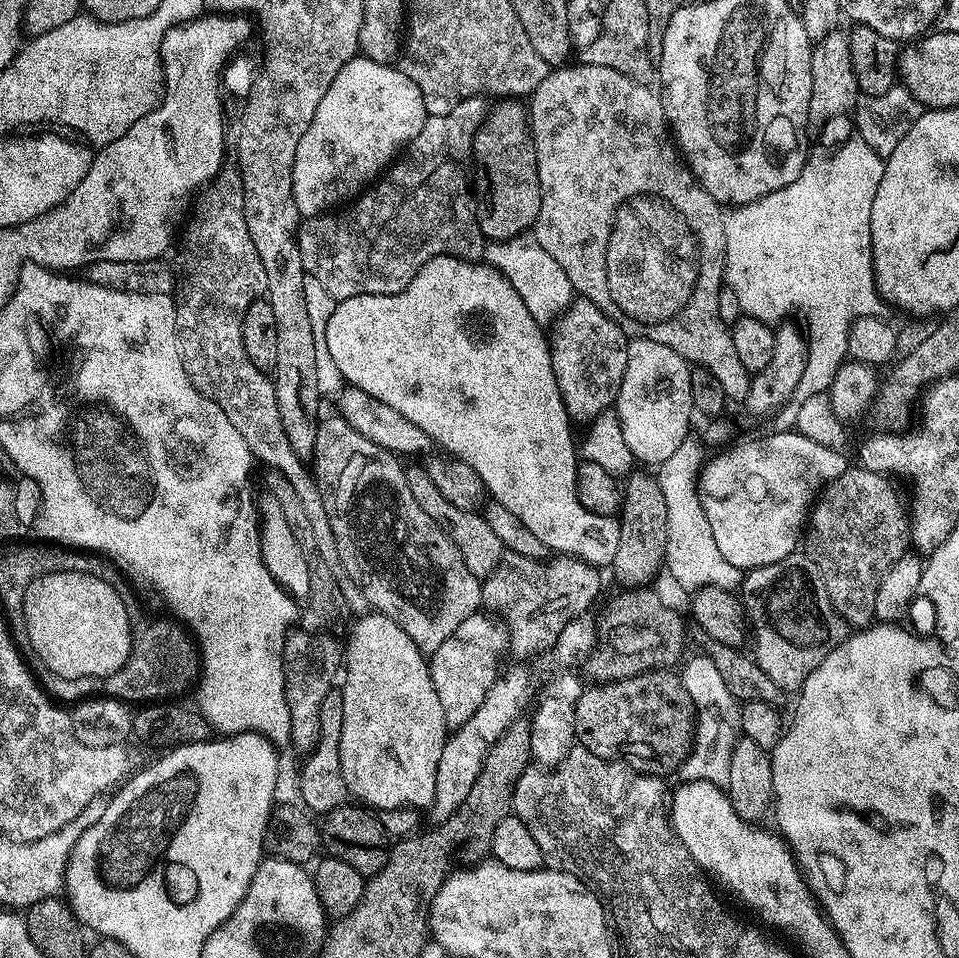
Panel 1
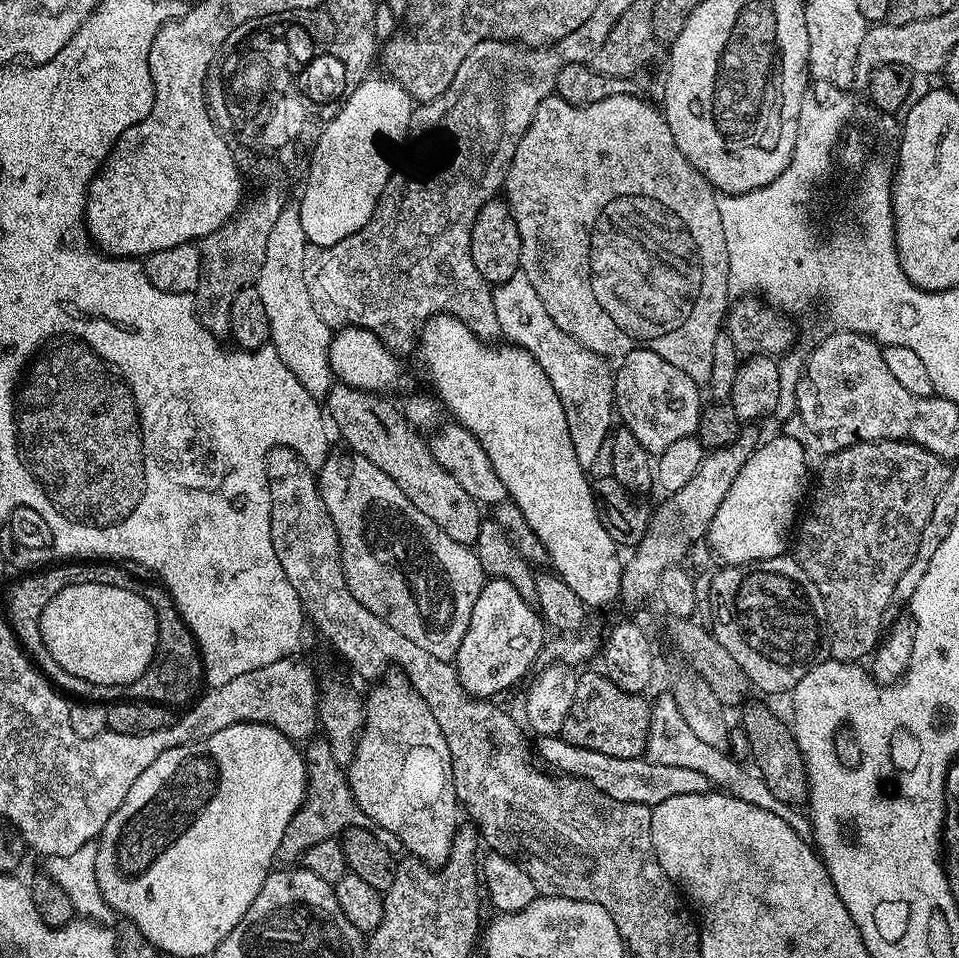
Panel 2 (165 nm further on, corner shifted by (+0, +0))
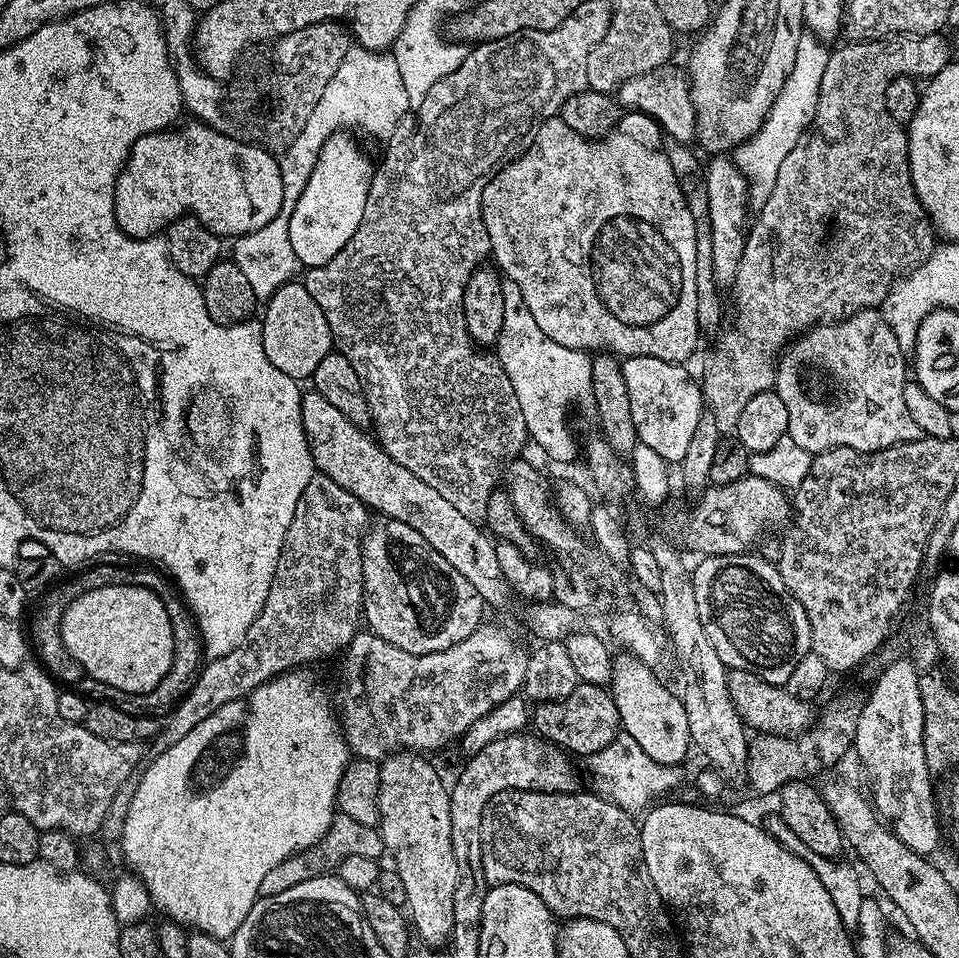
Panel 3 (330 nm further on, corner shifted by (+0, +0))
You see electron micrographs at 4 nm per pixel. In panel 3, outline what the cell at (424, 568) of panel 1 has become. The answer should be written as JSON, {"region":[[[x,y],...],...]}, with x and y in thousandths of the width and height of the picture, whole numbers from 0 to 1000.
{"region":[[[396,541],[387,548],[380,562],[380,581],[377,582],[377,603],[380,604],[380,642],[383,659],[394,666],[423,678],[428,683],[453,683],[465,678],[494,662],[496,654],[506,646],[507,632],[505,625],[423,545]]]}

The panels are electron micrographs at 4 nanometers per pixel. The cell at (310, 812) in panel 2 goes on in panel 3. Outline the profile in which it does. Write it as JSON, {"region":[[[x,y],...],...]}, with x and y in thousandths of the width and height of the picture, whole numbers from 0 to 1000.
{"region":[[[351,851],[333,879],[290,900],[290,904],[286,904],[286,908],[282,908],[282,912],[277,912],[277,916],[273,916],[271,935],[294,933],[294,929],[302,929],[304,926],[313,924],[314,921],[323,921],[323,916],[349,911],[355,901],[361,899],[361,896],[368,895],[367,889],[375,889],[374,895],[395,899],[403,889],[400,876],[396,874],[392,864],[377,862],[377,858],[369,858],[369,854],[364,852]]]}

